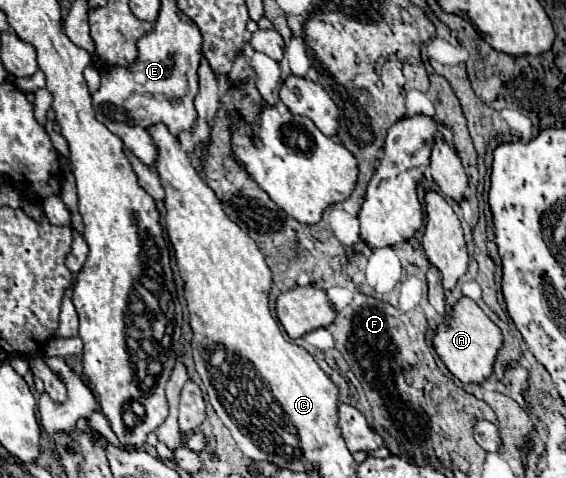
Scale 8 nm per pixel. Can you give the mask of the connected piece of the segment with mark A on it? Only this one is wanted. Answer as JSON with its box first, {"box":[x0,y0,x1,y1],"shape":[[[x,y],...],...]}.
{"box":[434,298,504,382],"shape":[[[462,298],[454,306],[454,316],[448,324],[438,326],[438,332],[434,336],[434,348],[442,362],[448,366],[448,370],[460,380],[460,382],[484,382],[494,368],[496,354],[504,342],[502,330],[484,314],[484,310],[472,300]]]}

